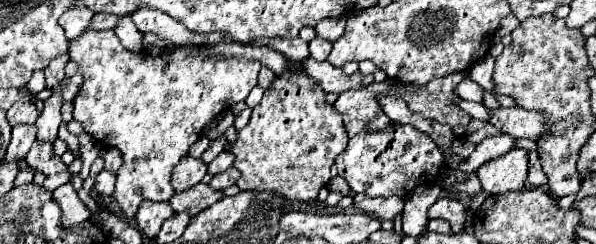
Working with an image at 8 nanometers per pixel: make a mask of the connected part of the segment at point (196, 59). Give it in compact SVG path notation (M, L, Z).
M86 31L78 39L70 41L70 57L80 63L80 73L84 75L84 85L74 99L74 119L80 121L88 135L92 135L100 145L110 145L120 149L124 165L118 169L114 201L122 209L126 219L134 219L136 209L142 201L168 201L174 195L170 173L188 155L194 141L200 139L204 127L212 123L222 111L230 109L238 101L244 101L252 87L256 87L260 63L256 59L244 57L208 57L192 47L192 55L184 47L174 49L174 53L150 55L132 53L124 49L114 31Z

